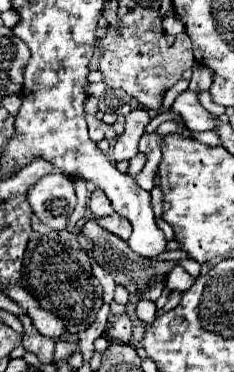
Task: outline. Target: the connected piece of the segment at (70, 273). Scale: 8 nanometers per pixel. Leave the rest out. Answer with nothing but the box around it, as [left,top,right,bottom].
[20,232,102,334]

